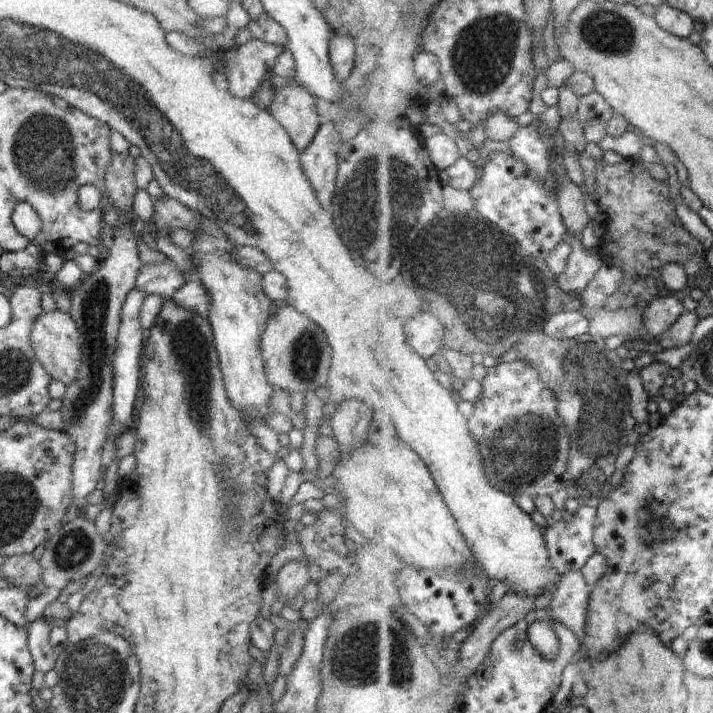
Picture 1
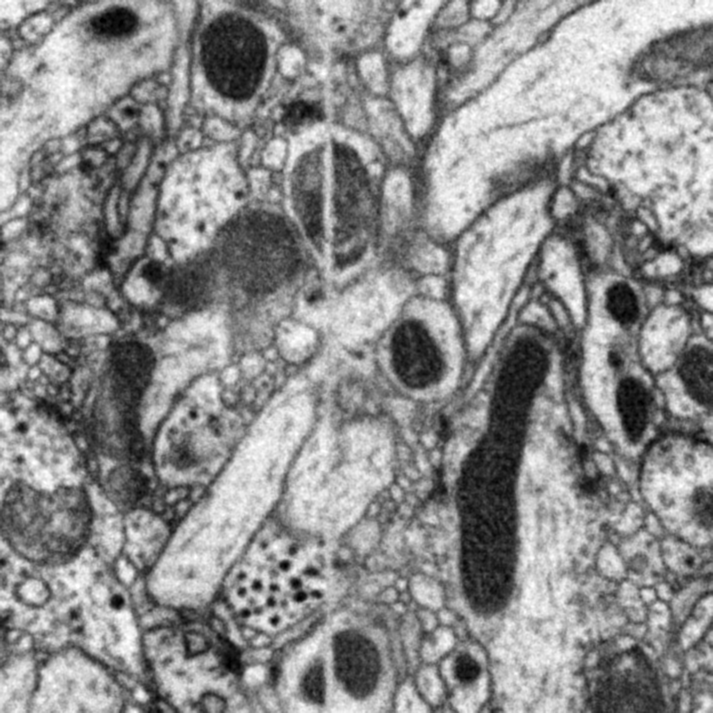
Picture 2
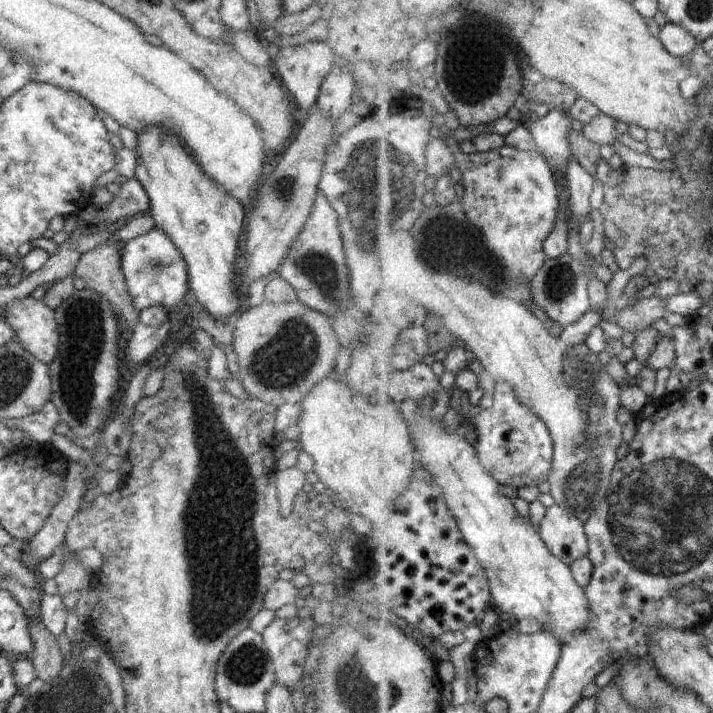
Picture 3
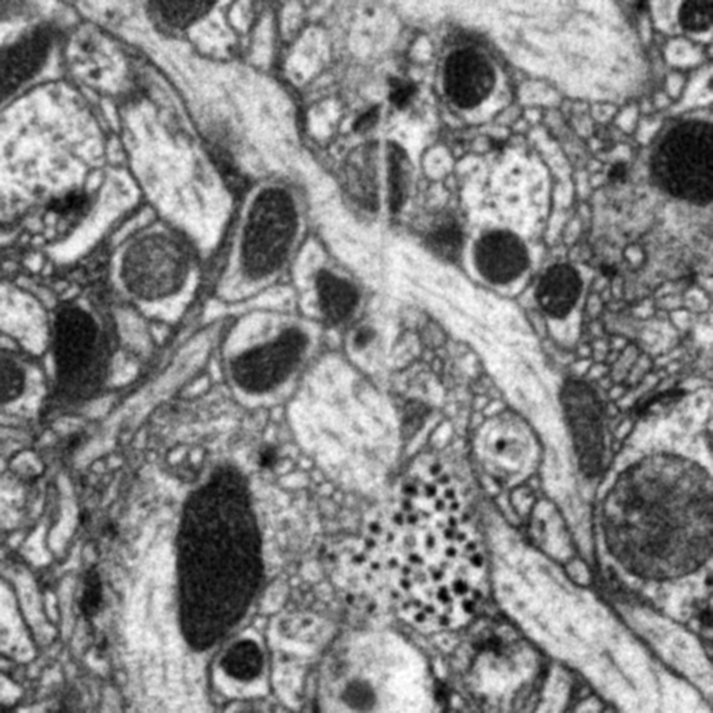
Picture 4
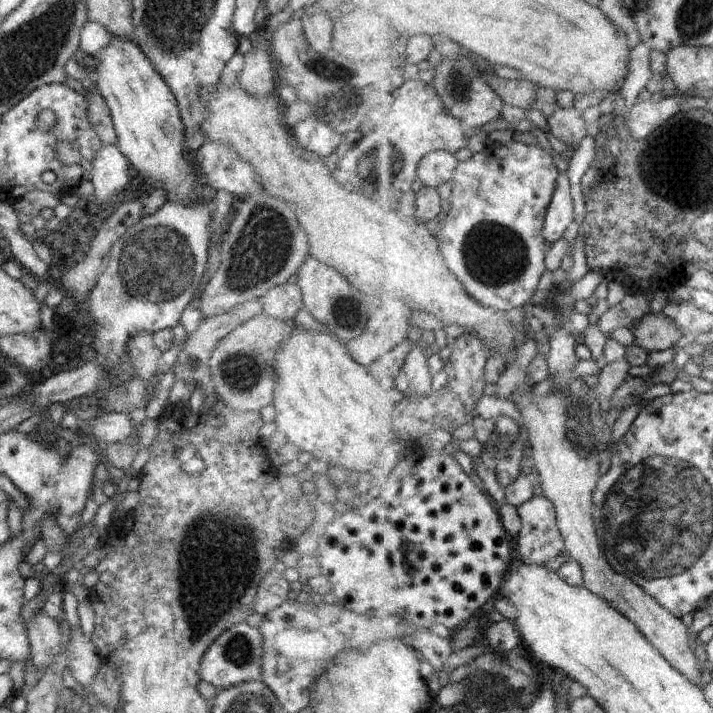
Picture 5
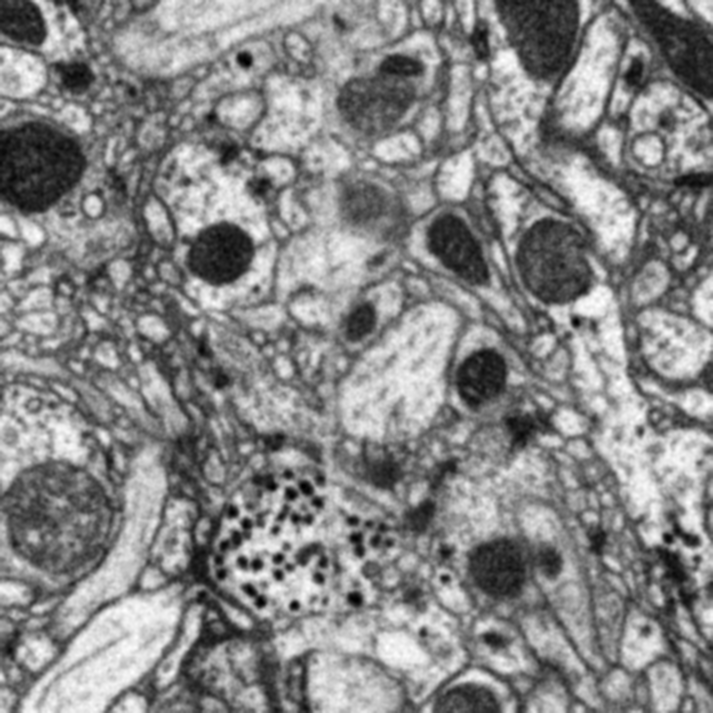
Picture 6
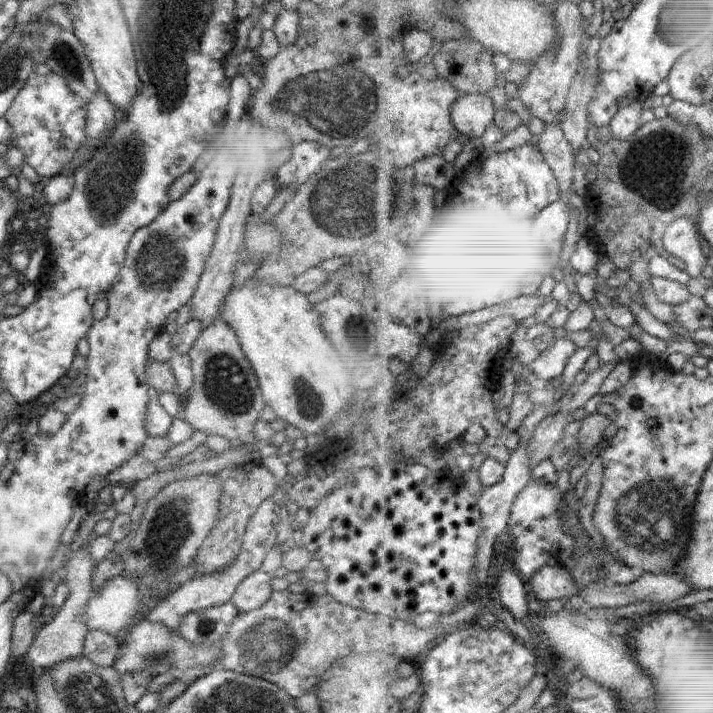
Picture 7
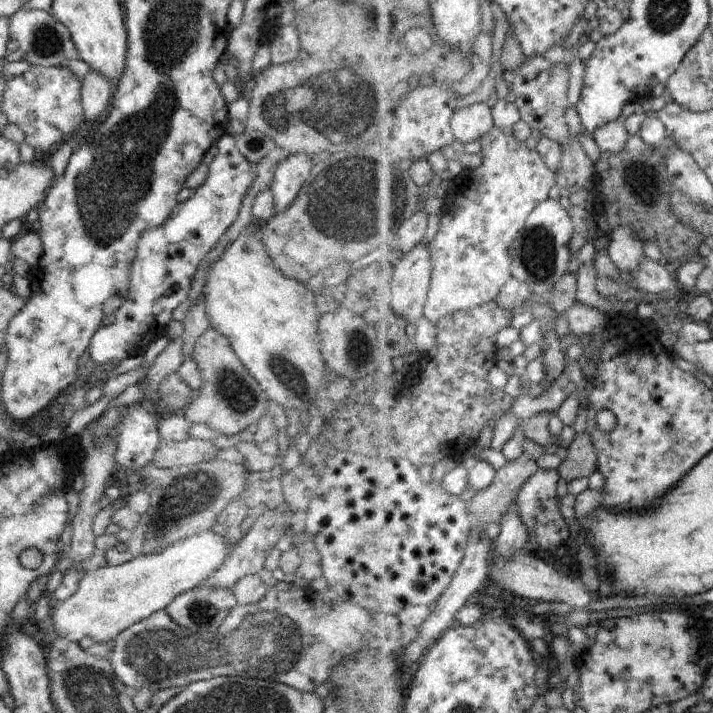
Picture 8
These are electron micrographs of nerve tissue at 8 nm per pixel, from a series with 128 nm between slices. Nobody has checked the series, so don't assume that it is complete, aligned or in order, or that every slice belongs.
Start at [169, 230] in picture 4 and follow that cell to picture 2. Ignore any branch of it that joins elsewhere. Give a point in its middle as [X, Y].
[559, 270]

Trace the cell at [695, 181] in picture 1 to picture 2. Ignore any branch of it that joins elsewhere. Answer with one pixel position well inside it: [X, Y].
[91, 57]

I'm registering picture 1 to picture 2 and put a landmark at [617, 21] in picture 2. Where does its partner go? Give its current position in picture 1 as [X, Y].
[95, 21]

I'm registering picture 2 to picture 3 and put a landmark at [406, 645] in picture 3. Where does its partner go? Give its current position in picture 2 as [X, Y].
[306, 645]

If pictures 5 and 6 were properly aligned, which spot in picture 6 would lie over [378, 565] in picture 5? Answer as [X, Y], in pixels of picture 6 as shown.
[334, 565]

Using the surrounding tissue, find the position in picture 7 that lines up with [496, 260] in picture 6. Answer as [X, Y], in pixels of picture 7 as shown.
[216, 260]

